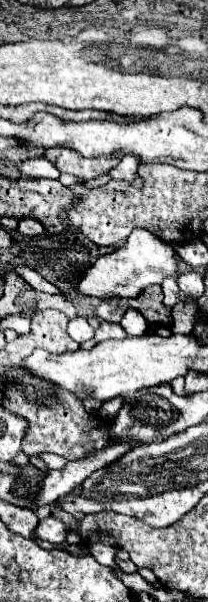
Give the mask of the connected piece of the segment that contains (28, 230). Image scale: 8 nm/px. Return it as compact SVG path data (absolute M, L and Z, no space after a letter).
M26 217L26 219L18 221L18 233L28 235L28 237L38 237L38 235L44 233L44 227L42 227L42 223L38 219Z

